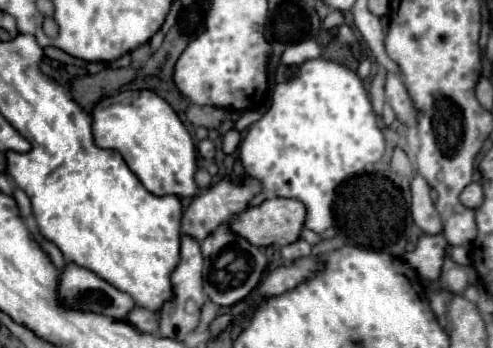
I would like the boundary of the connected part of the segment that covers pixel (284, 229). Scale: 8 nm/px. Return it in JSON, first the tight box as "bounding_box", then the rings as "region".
{"bounding_box":[232,197,306,247],"region":[[[274,197],[274,199],[266,199],[258,207],[248,207],[240,215],[232,217],[232,231],[242,235],[244,239],[248,239],[252,245],[264,245],[264,247],[266,245],[278,245],[278,247],[284,247],[284,245],[296,243],[300,239],[304,219],[306,219],[306,207],[302,207],[302,203],[298,203],[298,199]]]}

